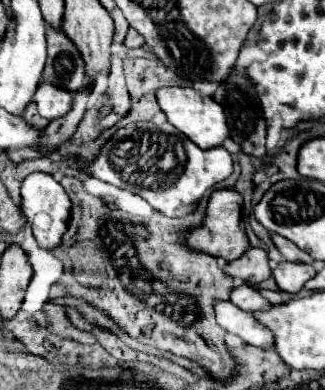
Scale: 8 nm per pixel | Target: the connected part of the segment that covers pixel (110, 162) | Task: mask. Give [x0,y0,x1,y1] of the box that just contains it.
[58,122,234,218]

